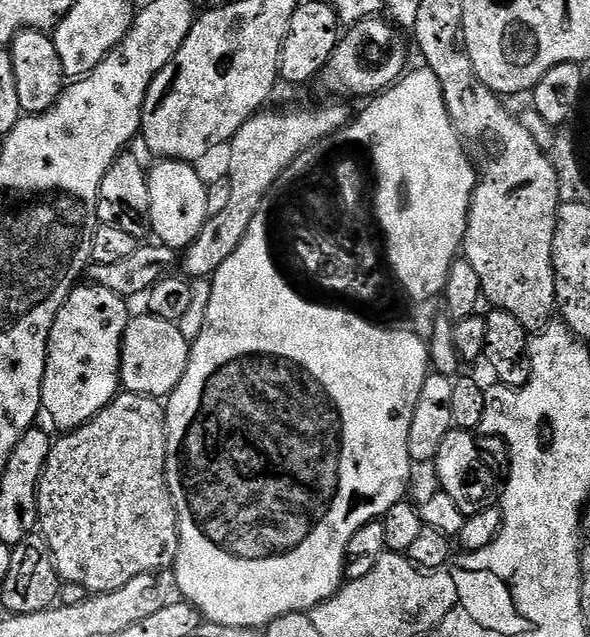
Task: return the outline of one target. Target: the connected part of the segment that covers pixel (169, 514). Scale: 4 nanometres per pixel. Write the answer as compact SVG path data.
M122 391L110 404L95 418L88 420L81 428L74 432L66 432L53 440L53 448L47 458L47 466L41 475L41 481L37 487L37 523L40 535L44 536L49 552L53 555L53 561L57 572L64 583L78 583L90 594L98 592L114 592L131 578L139 578L139 574L169 570L176 565L177 551L181 545L179 534L179 522L175 502L169 493L167 478L165 477L165 463L167 462L167 430L165 429L165 404L160 399L151 396L140 396L138 392Z

